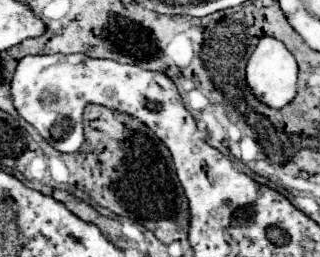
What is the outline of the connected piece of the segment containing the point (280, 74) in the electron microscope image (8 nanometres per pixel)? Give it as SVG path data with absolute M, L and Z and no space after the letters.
M262 38L252 52L246 66L246 82L250 90L270 108L284 108L296 96L296 80L298 80L298 64L292 52L276 38Z

